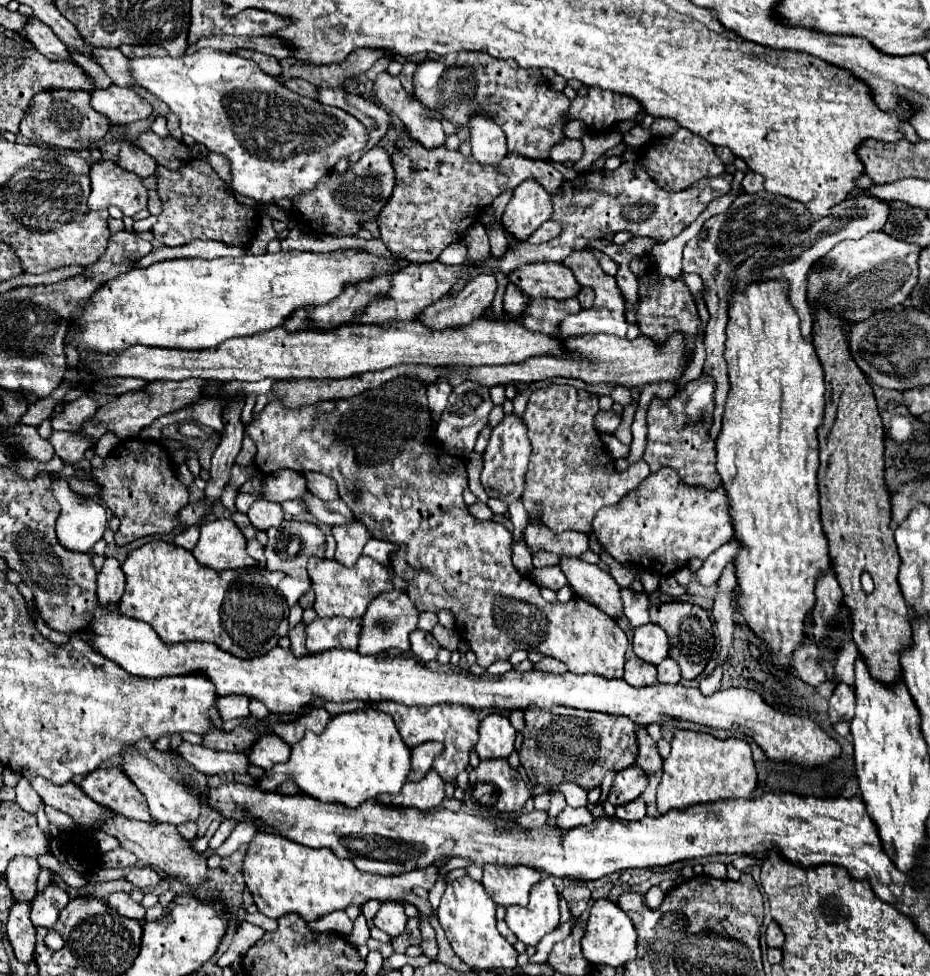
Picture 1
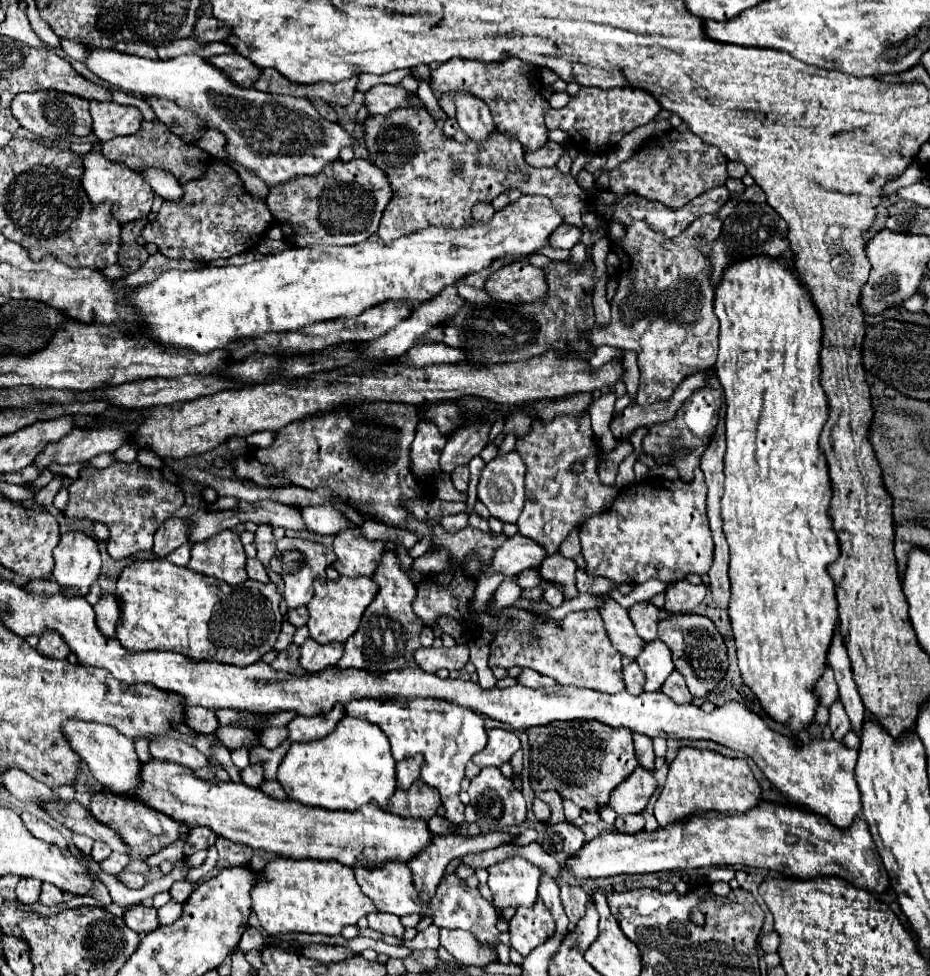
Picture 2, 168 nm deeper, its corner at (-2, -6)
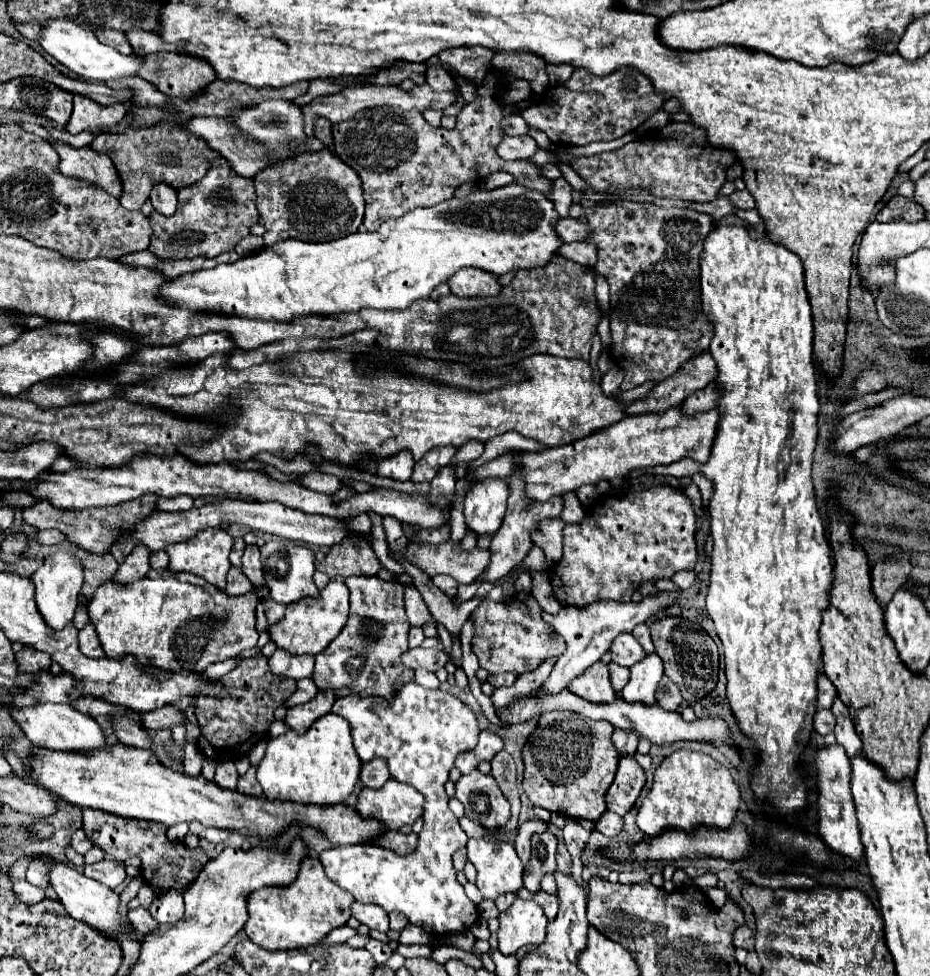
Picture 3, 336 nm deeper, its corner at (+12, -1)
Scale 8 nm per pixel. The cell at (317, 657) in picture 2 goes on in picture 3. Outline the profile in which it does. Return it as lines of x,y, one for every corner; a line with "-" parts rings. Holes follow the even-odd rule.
276,649
274,655
268,659
268,667
278,677
288,677
298,681
312,675
314,655
290,655
286,651

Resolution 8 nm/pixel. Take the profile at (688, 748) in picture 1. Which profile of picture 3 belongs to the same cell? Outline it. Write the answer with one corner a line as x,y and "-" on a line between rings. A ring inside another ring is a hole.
680,749
666,757
654,771
654,785
642,801
636,825
646,837
662,835
668,829
692,833
696,827
728,829
740,807
740,791
730,771
704,753

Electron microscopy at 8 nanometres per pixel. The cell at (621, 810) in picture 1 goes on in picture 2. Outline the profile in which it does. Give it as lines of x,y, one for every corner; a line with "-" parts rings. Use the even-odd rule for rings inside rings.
630,814
630,816
618,816
614,822
614,828
624,834
636,834
644,830
644,816
642,814

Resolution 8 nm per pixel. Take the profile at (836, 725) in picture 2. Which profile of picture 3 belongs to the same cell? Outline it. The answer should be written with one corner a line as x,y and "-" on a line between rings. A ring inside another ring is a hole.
828,709
816,711
816,715
814,715
814,729
816,729
816,733
826,735
826,733
830,733
834,729
834,725
836,725
836,719
834,719
834,715

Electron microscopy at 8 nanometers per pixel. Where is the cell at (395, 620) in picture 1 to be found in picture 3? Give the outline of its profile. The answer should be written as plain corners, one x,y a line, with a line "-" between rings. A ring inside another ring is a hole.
350,577
346,579
350,589
350,619
342,627
342,633
320,653
316,655
316,665
312,681
318,689
332,689
338,697
356,695
356,697
382,697
386,701
414,679
414,671
400,663
400,655
408,649
408,629
410,621
404,613
404,587
400,583
388,583
378,577

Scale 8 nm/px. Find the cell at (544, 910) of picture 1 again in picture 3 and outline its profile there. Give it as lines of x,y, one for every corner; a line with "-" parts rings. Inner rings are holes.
516,899
508,911
500,913
498,921
498,951
504,955
514,955
526,945
544,943
548,919
534,901

